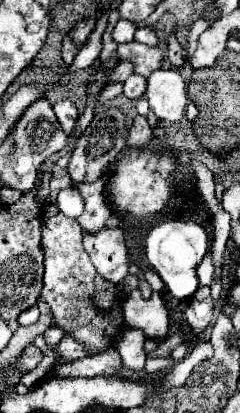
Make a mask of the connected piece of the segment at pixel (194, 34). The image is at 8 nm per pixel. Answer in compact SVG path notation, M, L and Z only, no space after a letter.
M198 18L198 20L192 24L192 28L190 28L190 56L192 56L194 48L196 48L196 40L198 40L198 36L200 36L208 26L210 26L210 22L212 22L212 20Z

